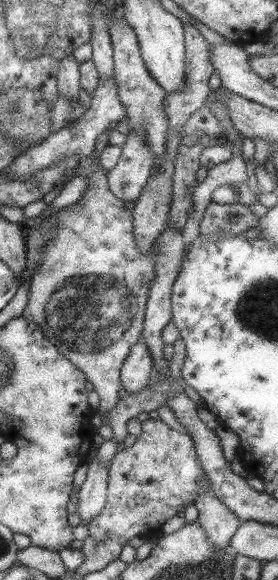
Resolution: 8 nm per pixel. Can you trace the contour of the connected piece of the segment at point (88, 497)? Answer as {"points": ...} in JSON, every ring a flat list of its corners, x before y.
{"points":[[114,439,104,440,92,456,88,465,86,482,82,485,78,496,78,515,80,525,88,526,92,520,102,514,107,503,109,469,107,465,112,463,118,453,118,443]]}

